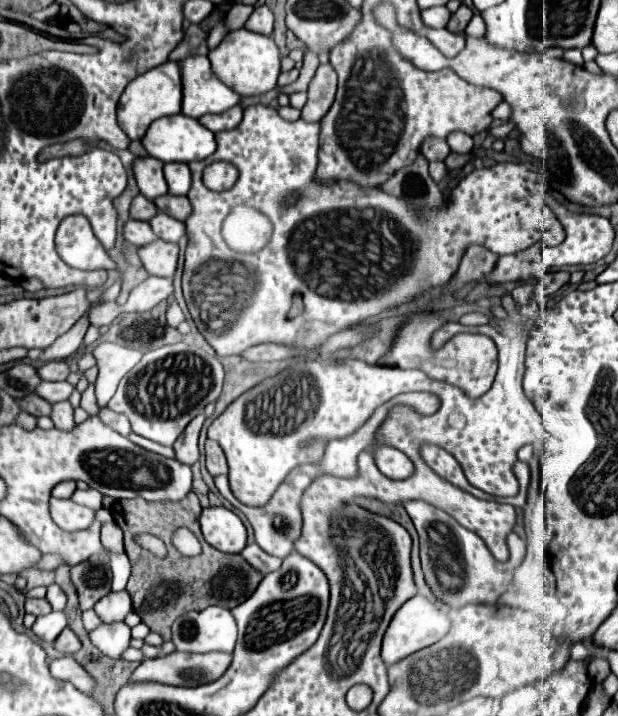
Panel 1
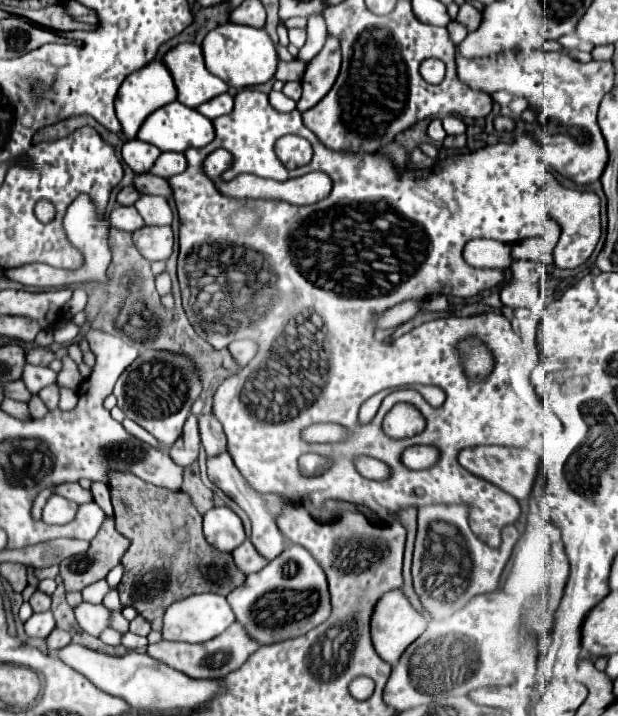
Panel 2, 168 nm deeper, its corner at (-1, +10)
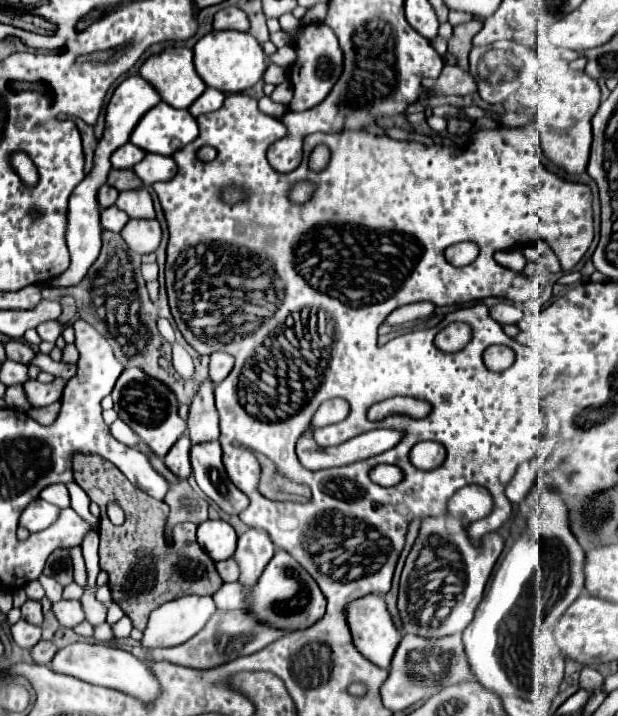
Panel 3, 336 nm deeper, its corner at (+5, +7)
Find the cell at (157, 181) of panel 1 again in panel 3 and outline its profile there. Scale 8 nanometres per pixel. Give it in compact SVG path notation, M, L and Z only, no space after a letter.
M126 143L126 145L122 145L120 149L116 149L112 153L112 167L116 167L116 169L132 169L144 157L146 157L146 151L138 149L132 143Z

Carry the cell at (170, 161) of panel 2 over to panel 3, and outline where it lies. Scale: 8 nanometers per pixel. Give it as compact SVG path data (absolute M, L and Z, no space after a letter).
M146 155L144 161L140 161L134 171L136 175L144 181L144 185L152 185L156 181L168 181L176 175L176 163L172 157L164 157L164 155Z

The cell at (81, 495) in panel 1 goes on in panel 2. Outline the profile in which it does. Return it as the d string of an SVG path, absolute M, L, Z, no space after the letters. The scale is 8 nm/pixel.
M60 484L54 488L54 494L58 496L64 496L76 504L86 504L86 502L92 502L92 492L90 490L84 490L80 484Z

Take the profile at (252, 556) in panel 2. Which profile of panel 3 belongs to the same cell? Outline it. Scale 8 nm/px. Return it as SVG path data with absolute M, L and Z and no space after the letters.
M234 557L216 563L216 569L218 569L220 577L222 577L226 583L230 583L230 581L238 581L238 577L240 577L240 567L236 565Z

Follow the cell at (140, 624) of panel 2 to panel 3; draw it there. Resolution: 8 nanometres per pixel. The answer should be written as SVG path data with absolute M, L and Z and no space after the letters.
M124 615L118 623L114 623L112 625L112 631L114 631L114 635L116 637L130 637L130 631L132 631L134 627L132 627L132 623L130 623L130 619Z

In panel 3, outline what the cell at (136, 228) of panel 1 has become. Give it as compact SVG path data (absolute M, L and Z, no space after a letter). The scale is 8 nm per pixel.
M114 205L108 207L108 209L104 209L104 211L100 213L100 223L102 223L102 227L108 229L108 231L120 233L122 227L124 227L128 221L130 221L130 217L128 217L124 211L116 209Z

